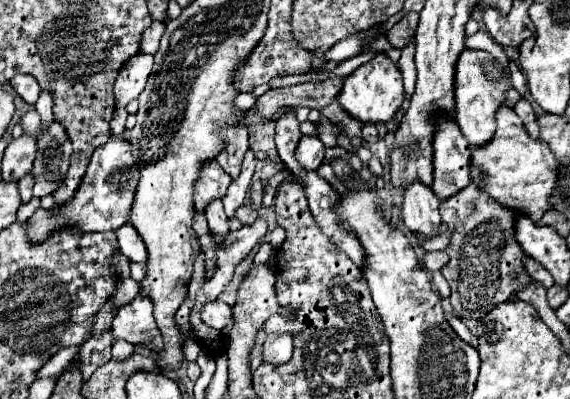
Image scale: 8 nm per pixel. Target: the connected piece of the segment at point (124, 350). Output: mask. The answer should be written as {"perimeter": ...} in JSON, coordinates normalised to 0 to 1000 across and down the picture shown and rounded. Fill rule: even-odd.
{"perimeter":[[[198,847],[198,897],[202,902],[219,902],[219,892],[230,892],[230,887],[233,887],[233,867],[226,857]]]}

